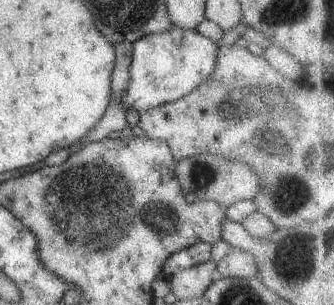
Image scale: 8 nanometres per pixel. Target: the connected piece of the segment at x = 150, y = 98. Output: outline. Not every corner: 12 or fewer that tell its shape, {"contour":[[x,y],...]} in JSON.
{"contour":[[173,25],[134,41],[123,110],[177,100],[218,46]]}

